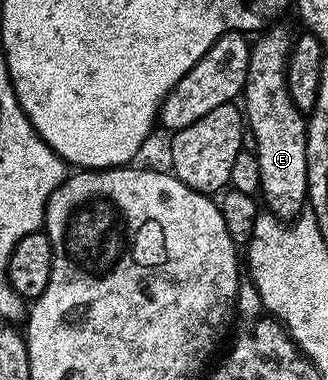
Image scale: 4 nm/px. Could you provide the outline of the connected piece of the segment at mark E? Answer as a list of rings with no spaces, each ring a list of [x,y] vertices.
[[[274,23],[252,42],[243,90],[243,116],[255,137],[261,180],[259,193],[265,196],[264,208],[281,219],[296,218],[306,208],[308,194],[307,117],[295,107],[295,103],[291,103],[285,78],[293,39],[292,32],[288,33],[281,23]]]

